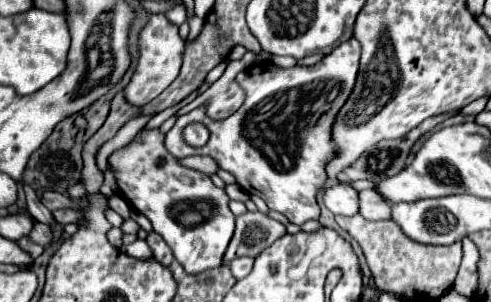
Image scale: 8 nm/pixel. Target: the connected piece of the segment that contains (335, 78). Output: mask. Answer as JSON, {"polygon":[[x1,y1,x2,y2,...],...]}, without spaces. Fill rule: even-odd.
{"polygon":[[350,38,348,42,334,48,328,56,324,56,316,66,310,68,304,66,278,68,272,62,256,64,250,70,244,70,236,76,236,82,246,90,246,102,236,114,232,114,222,122,214,122,212,118,208,118,206,106,198,106,192,112,178,118,174,128,166,134,166,148,176,158,186,158,194,154,216,158,220,168,232,172,246,192,260,196,270,210,284,214,292,224,300,226,308,220,316,220,316,196,324,190,324,184,328,180,326,166,332,158,336,158,338,152,338,146,332,140,334,118,348,100,348,96,352,94,352,86,356,84,358,74,358,62,360,62,360,44,356,38],[192,122,202,122,210,130,210,140,202,148,194,148,184,142,182,132]]}

